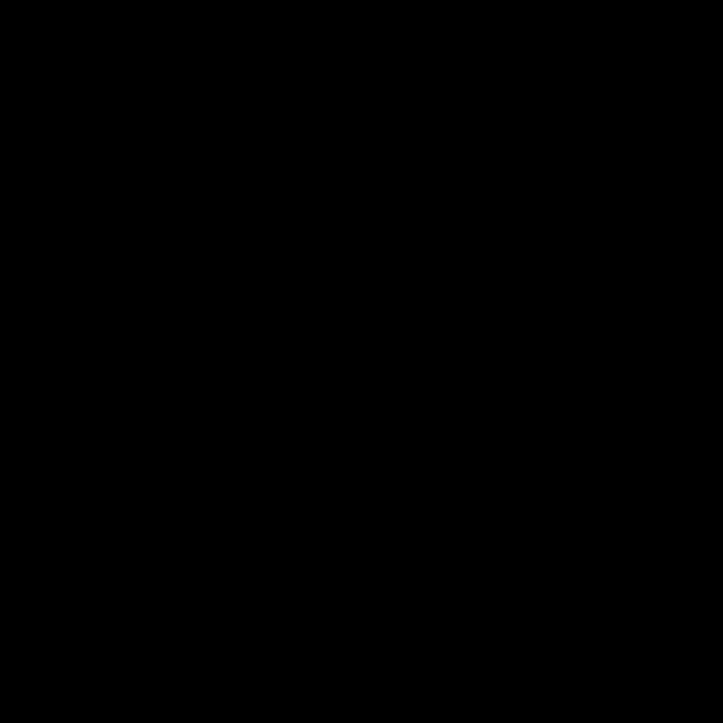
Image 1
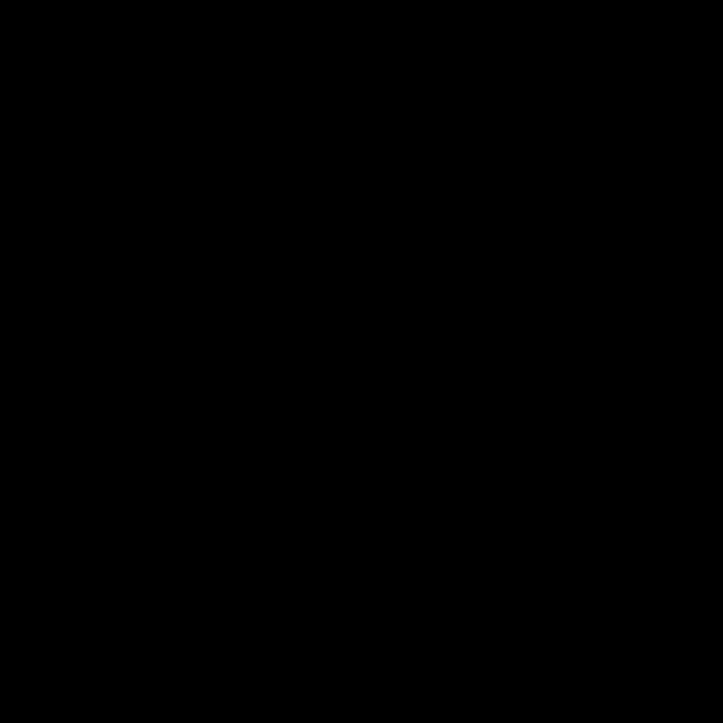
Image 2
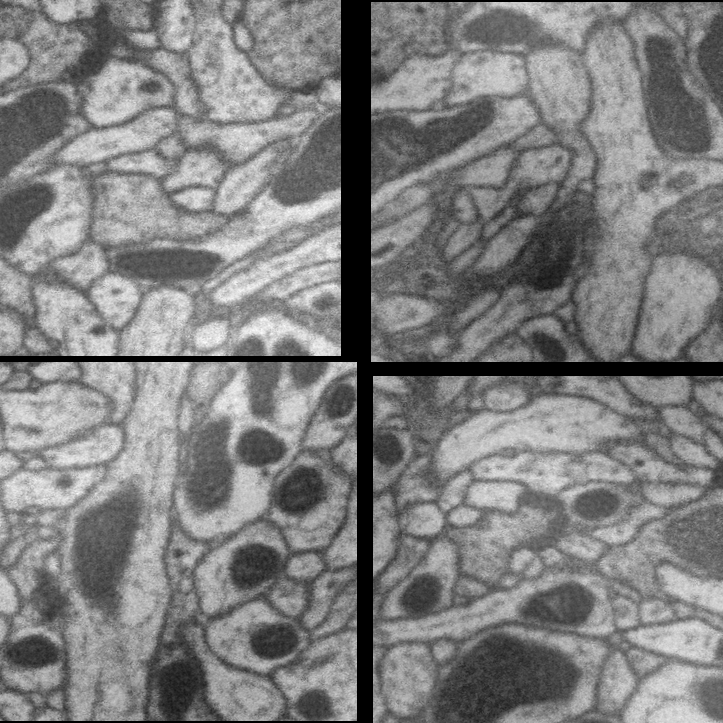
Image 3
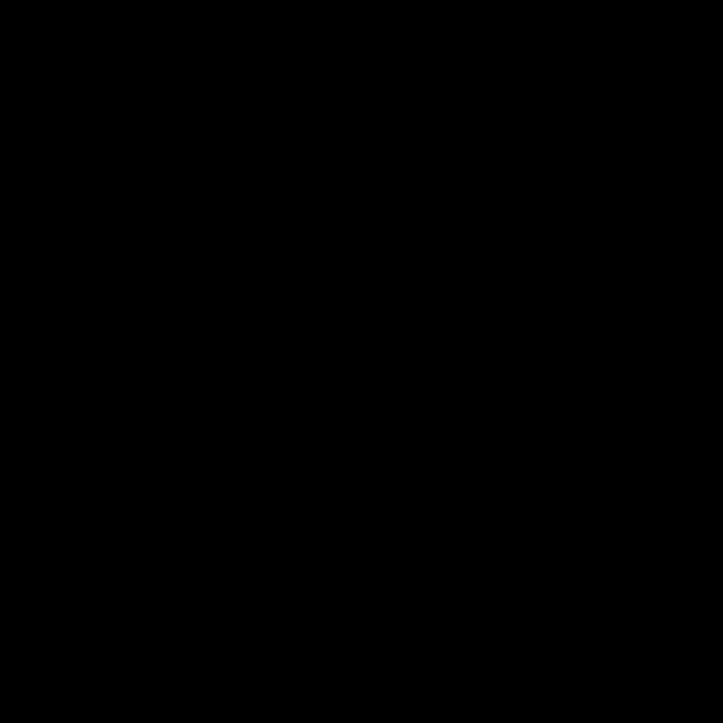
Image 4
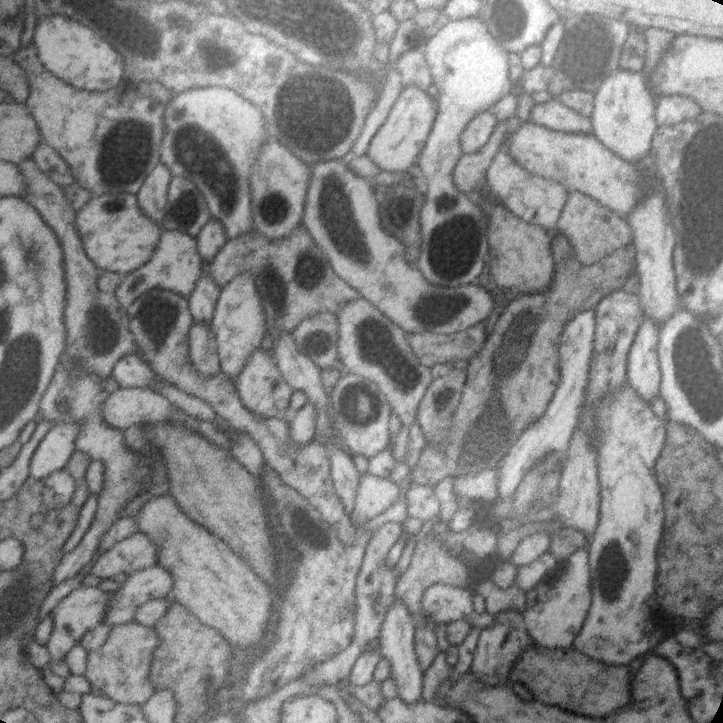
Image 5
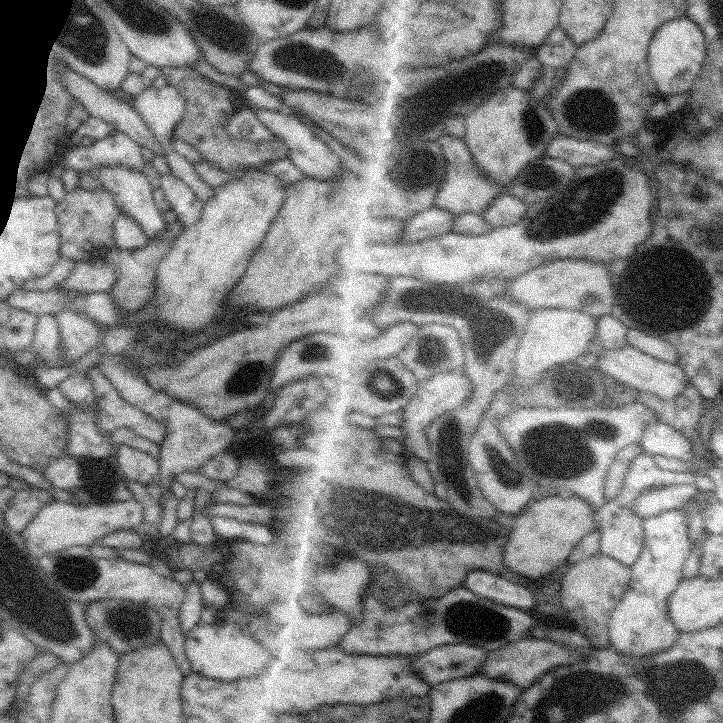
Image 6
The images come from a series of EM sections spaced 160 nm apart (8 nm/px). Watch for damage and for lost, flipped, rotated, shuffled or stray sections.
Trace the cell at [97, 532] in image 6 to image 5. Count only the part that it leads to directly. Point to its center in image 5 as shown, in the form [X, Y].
[397, 632]

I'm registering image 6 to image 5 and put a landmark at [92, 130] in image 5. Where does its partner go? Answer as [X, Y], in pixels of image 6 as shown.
[603, 73]

